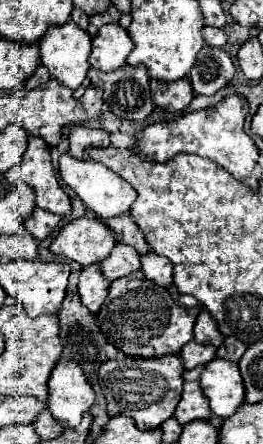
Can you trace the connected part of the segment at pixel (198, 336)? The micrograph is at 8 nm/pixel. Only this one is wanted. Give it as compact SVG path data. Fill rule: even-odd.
M204 308L200 310L198 320L196 320L196 326L194 326L194 340L196 342L210 342L216 348L224 342L224 336L218 332L214 318Z

